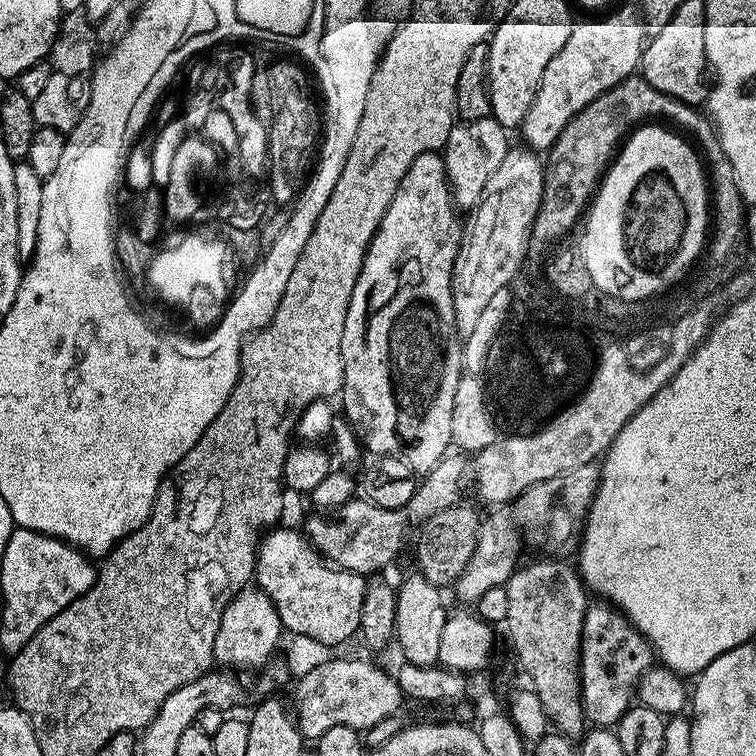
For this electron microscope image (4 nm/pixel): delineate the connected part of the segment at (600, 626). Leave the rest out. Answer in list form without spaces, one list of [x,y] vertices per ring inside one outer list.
[[[608,602],[589,603],[584,619],[584,636],[580,640],[580,695],[584,698],[584,718],[589,725],[597,728],[615,726],[634,704],[641,676],[654,664],[652,645],[647,635],[632,625],[631,619],[619,608]]]

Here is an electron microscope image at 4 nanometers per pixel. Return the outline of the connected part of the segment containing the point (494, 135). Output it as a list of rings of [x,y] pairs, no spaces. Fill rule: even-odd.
[[[490,116],[453,125],[442,155],[453,203],[459,209],[472,210],[479,205],[480,197],[484,195],[490,178],[497,172],[503,158],[510,151],[510,143],[508,144],[506,136],[508,136],[507,131]]]

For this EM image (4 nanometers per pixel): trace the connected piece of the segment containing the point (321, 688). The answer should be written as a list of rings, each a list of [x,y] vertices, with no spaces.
[[[329,658],[320,666],[299,677],[296,682],[294,700],[296,702],[296,721],[303,739],[320,739],[326,730],[334,726],[346,726],[357,730],[367,730],[387,716],[399,713],[400,703],[405,703],[406,697],[399,688],[395,675],[383,672],[376,664],[368,660],[335,660]]]

